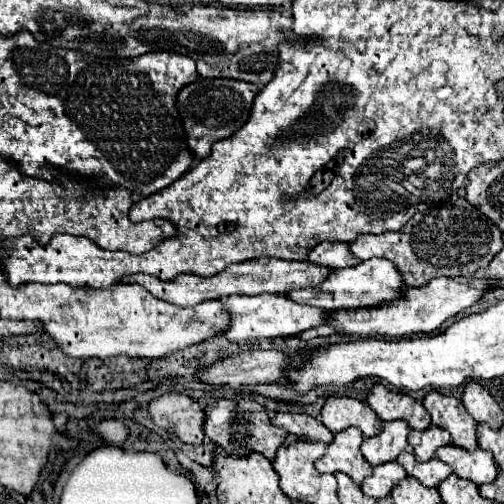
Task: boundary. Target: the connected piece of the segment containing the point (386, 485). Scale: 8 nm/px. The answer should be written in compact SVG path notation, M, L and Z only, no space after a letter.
M391 461L391 463L383 463L383 465L377 465L373 467L373 473L361 483L361 489L365 495L373 497L373 499L381 499L385 495L391 493L391 489L405 477L405 469L397 463L397 461Z

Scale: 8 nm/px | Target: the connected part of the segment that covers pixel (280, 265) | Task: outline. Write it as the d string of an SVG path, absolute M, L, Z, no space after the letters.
M261 257L261 259L243 261L243 263L231 263L227 265L223 273L217 273L215 277L199 277L199 275L183 273L175 277L175 281L159 281L157 277L135 273L135 275L129 275L123 283L137 283L163 301L191 307L191 305L197 305L199 301L219 299L219 297L229 297L229 295L287 293L287 289L301 289L301 287L317 285L327 273L329 273L327 269L319 269L319 265L311 265L309 261L283 261L283 259L273 259L273 257Z

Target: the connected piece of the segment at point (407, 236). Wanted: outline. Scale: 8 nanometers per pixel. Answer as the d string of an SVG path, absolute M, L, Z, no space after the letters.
M457 197L427 213L415 213L401 231L381 235L359 235L349 249L359 259L385 257L395 263L401 279L409 287L425 285L435 277L471 277L477 269L487 267L501 251L501 231L491 219L475 209L467 199Z

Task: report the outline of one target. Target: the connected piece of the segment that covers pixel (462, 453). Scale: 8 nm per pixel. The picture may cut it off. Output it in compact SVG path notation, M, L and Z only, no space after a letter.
M445 445L445 447L437 449L437 457L441 461L449 463L461 479L469 479L477 485L495 481L495 477L497 477L497 465L495 465L491 453L487 453L483 449L467 451L467 449L455 447L455 445Z

